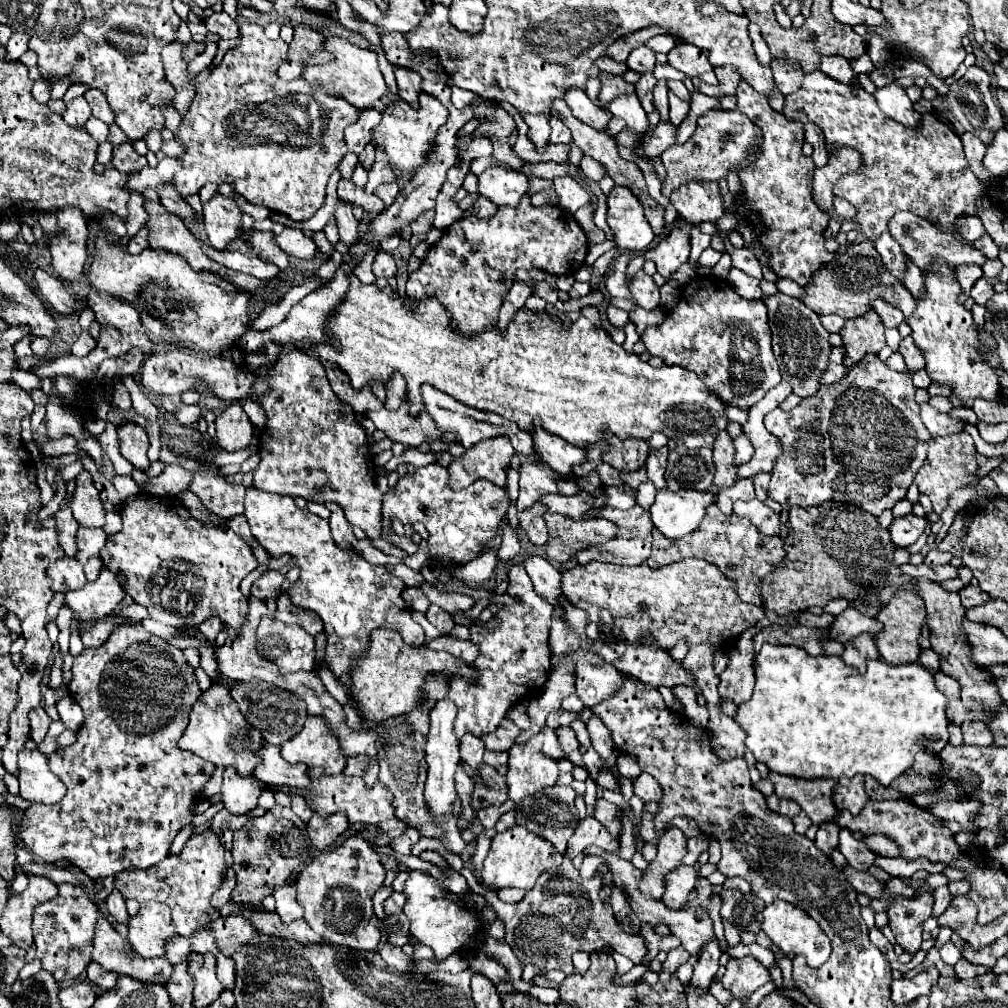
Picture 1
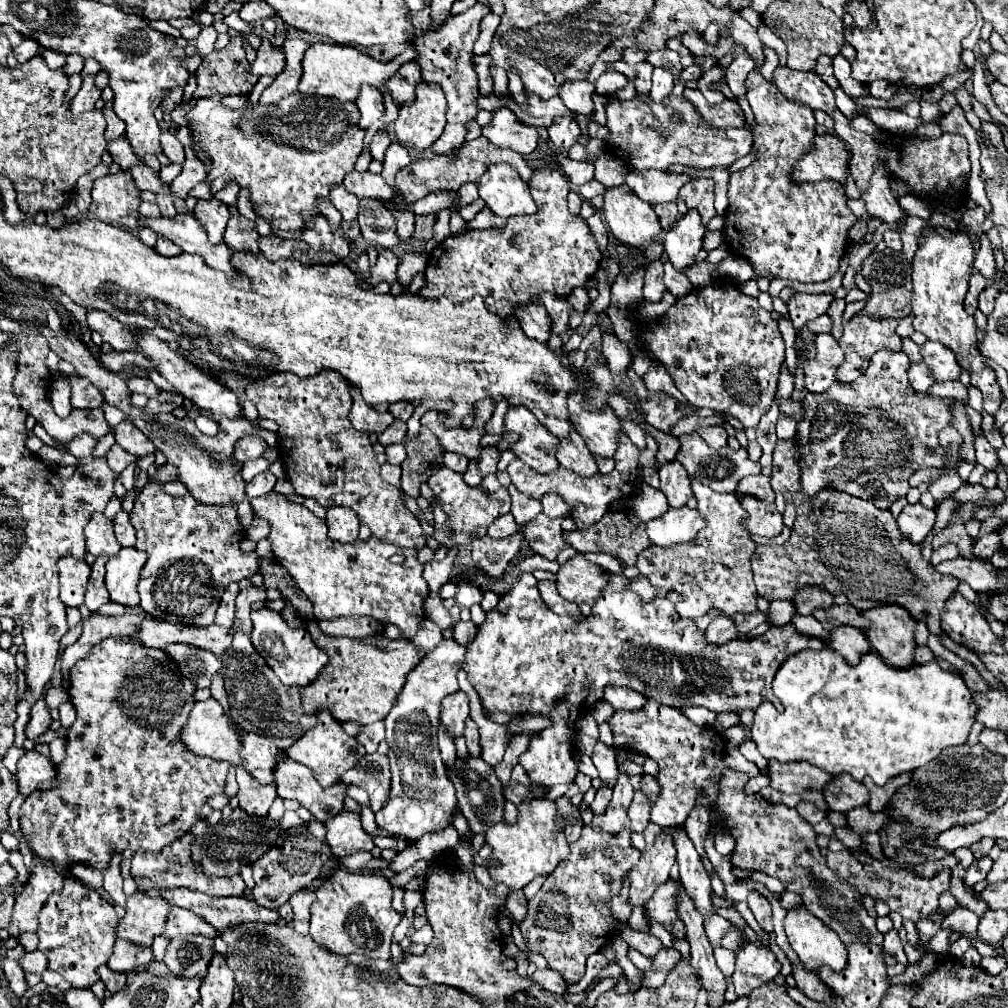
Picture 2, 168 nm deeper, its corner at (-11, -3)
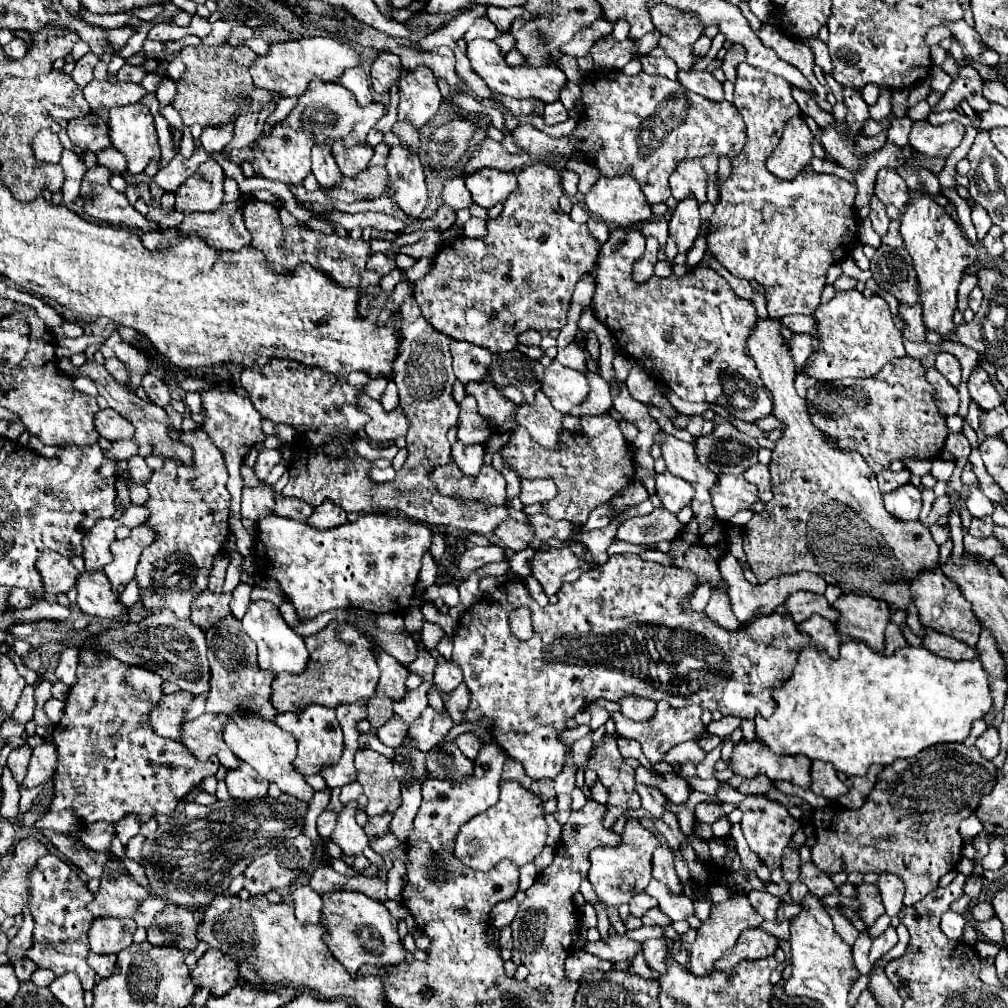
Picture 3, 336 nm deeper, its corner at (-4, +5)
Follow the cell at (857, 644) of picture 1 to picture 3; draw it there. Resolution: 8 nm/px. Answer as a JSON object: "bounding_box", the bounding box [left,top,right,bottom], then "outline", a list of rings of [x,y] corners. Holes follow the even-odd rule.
{"bounding_box":[797,614,841,658],"outline":[[[813,614],[809,620],[801,622],[797,626],[797,630],[801,630],[803,634],[807,634],[811,638],[811,644],[815,644],[819,650],[825,650],[825,654],[829,654],[831,658],[837,658],[841,636],[835,630],[833,622],[829,622],[825,618],[819,618],[817,614]]]}

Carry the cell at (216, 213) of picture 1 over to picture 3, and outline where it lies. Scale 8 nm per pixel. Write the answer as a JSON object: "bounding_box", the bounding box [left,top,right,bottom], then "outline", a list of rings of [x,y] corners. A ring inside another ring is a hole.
{"bounding_box":[175,158,225,214],"outline":[[[209,158],[199,166],[197,174],[191,176],[175,192],[175,210],[179,210],[181,214],[217,210],[217,206],[221,206],[223,200],[223,180],[225,174],[221,166],[213,158]]]}

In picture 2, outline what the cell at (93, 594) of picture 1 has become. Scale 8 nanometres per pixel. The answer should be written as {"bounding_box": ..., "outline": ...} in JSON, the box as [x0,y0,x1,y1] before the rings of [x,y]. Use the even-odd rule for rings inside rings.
{"bounding_box":[106,548,146,606],"outline":[[[120,548],[120,554],[106,562],[106,588],[112,602],[122,606],[140,604],[136,584],[144,564],[146,554],[136,548]]]}

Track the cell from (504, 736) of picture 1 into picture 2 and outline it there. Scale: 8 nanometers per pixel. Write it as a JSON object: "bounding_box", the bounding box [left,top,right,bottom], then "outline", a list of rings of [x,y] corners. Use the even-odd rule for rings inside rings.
{"bounding_box":[458,669,510,766],"outline":[[[463,669],[458,672],[458,682],[460,682],[460,690],[466,692],[466,696],[470,698],[470,718],[476,720],[476,724],[480,726],[480,746],[482,746],[482,760],[486,760],[490,766],[496,766],[496,762],[502,760],[504,750],[510,742],[510,730],[506,726],[494,724],[488,718],[484,718],[484,712],[480,708],[480,704],[476,704],[476,690],[472,688],[472,684],[468,682]]]}

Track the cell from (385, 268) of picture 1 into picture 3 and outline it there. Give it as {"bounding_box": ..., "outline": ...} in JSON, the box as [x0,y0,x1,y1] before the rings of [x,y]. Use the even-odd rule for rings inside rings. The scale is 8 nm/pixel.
{"bounding_box":[243,200,371,287],"outline":[[[249,200],[243,206],[243,218],[245,218],[245,228],[251,232],[251,246],[263,252],[269,266],[273,266],[273,270],[277,270],[279,274],[285,274],[285,270],[293,270],[299,264],[311,264],[317,266],[317,270],[321,270],[323,274],[329,274],[329,278],[333,278],[337,286],[359,287],[360,274],[365,271],[365,262],[371,256],[369,242],[341,238],[337,234],[323,234],[309,230],[305,226],[281,228],[277,208],[271,202],[261,202],[261,200]]]}

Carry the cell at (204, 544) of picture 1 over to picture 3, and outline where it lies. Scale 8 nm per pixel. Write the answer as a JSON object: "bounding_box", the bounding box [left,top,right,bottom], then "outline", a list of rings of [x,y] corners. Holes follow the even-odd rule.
{"bounding_box":[137,426,229,618],"outline":[[[199,426],[193,432],[181,432],[181,442],[193,450],[193,466],[185,466],[185,462],[177,462],[177,458],[167,458],[165,466],[157,472],[153,472],[151,480],[145,484],[149,490],[147,508],[151,510],[149,526],[155,530],[155,542],[147,546],[139,558],[137,564],[137,582],[141,586],[141,602],[149,610],[161,610],[171,608],[177,618],[189,618],[191,616],[191,602],[193,598],[207,588],[207,576],[211,572],[211,562],[217,552],[223,550],[223,542],[229,536],[229,492],[225,488],[227,482],[227,468],[223,454],[219,448],[209,440],[207,432]]]}

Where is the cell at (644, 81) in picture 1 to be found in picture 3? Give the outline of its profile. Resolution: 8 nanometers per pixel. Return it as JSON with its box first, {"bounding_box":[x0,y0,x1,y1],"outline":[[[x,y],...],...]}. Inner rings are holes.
{"bounding_box":[639,48,677,80],"outline":[[[661,48],[643,54],[639,60],[647,74],[659,74],[659,76],[667,76],[669,80],[677,80],[677,64]]]}

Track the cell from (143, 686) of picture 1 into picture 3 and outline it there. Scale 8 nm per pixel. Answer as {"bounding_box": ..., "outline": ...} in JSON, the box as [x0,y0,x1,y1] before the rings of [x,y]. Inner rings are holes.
{"bounding_box":[51,650,217,824],"outline":[[[81,650],[77,684],[69,690],[65,700],[65,714],[53,728],[53,742],[57,746],[57,770],[53,776],[55,794],[51,804],[53,812],[73,808],[75,816],[85,824],[97,820],[115,824],[127,814],[141,814],[141,822],[147,822],[157,812],[173,812],[179,800],[195,786],[199,786],[203,778],[217,774],[217,758],[201,762],[193,758],[181,742],[161,738],[149,726],[149,710],[153,710],[157,700],[163,696],[161,684],[163,680],[157,674],[143,670],[141,666],[129,666],[113,658],[99,662],[95,650]]]}

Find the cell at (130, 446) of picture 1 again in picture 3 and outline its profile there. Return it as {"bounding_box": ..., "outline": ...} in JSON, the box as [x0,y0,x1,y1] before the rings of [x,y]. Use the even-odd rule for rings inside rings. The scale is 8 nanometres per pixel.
{"bounding_box":[93,408,135,440],"outline":[[[111,408],[99,410],[97,418],[93,420],[97,432],[105,438],[105,440],[121,440],[121,438],[133,438],[135,430],[133,426],[129,426],[129,422],[125,422],[125,418],[121,414],[117,414]]]}

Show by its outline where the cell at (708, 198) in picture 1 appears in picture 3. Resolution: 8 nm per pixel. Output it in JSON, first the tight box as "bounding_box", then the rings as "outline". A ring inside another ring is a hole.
{"bounding_box":[669,154,717,204],"outline":[[[709,154],[709,158],[695,158],[677,164],[675,172],[669,178],[671,196],[681,202],[689,194],[695,194],[699,204],[703,204],[707,200],[707,182],[713,174],[717,174],[717,158],[713,158],[713,154]]]}

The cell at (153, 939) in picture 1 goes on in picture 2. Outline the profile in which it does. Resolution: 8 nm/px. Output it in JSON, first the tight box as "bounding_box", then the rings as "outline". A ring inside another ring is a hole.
{"bounding_box":[118,892,172,948],"outline":[[[136,892],[126,900],[126,916],[120,920],[118,936],[150,948],[154,936],[164,934],[170,910],[172,904],[164,902],[164,898]]]}

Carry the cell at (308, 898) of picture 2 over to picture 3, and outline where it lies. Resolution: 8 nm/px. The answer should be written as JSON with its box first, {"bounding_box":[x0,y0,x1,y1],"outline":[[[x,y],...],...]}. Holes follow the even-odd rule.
{"bounding_box":[293,886,323,924],"outline":[[[309,886],[297,888],[293,892],[293,904],[295,904],[295,916],[301,922],[309,922],[309,924],[319,924],[321,922],[323,900],[313,888],[309,888]]]}

